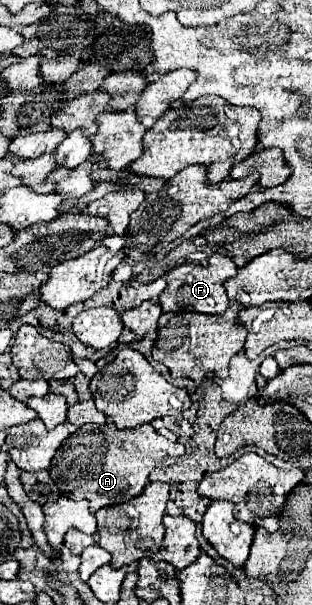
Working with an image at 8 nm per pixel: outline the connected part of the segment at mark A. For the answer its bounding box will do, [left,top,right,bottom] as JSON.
[49,424,183,514]

